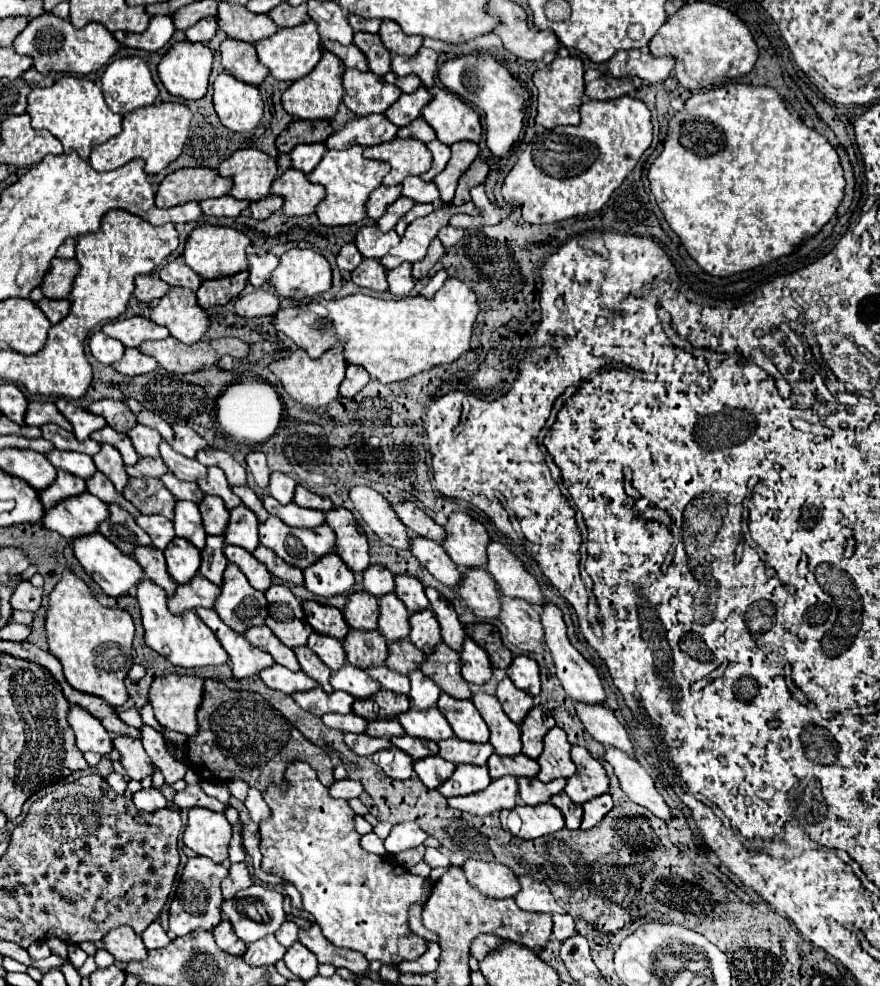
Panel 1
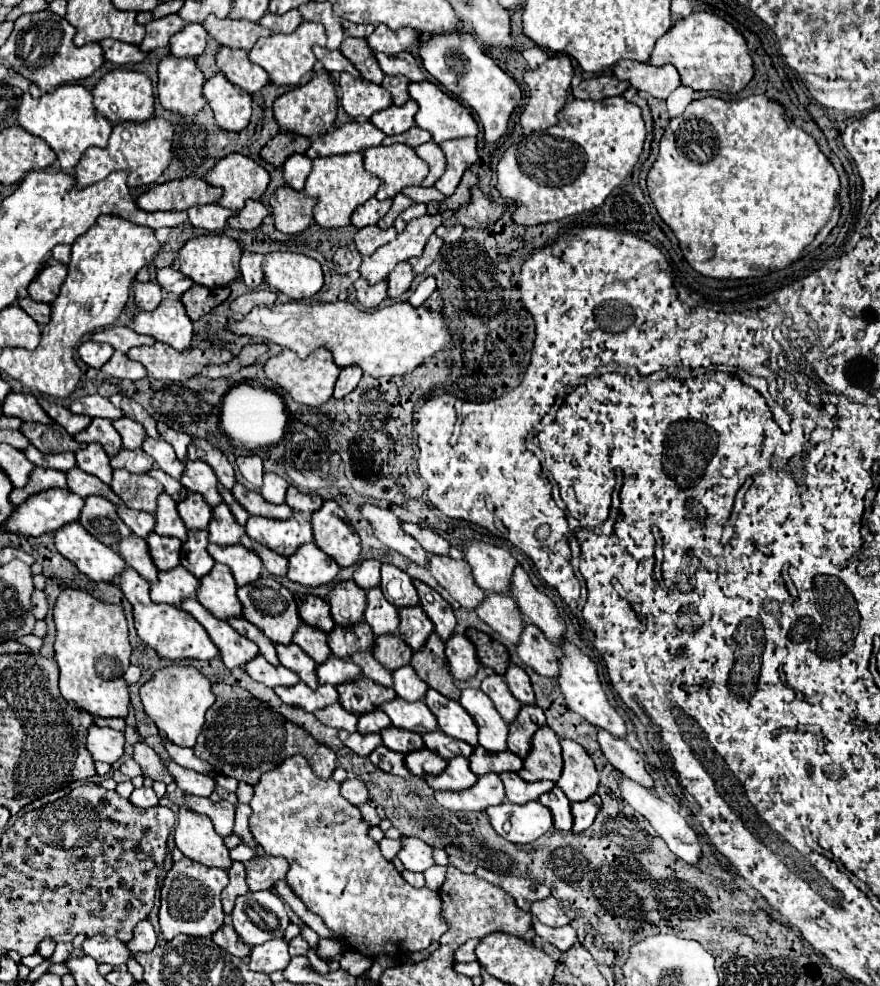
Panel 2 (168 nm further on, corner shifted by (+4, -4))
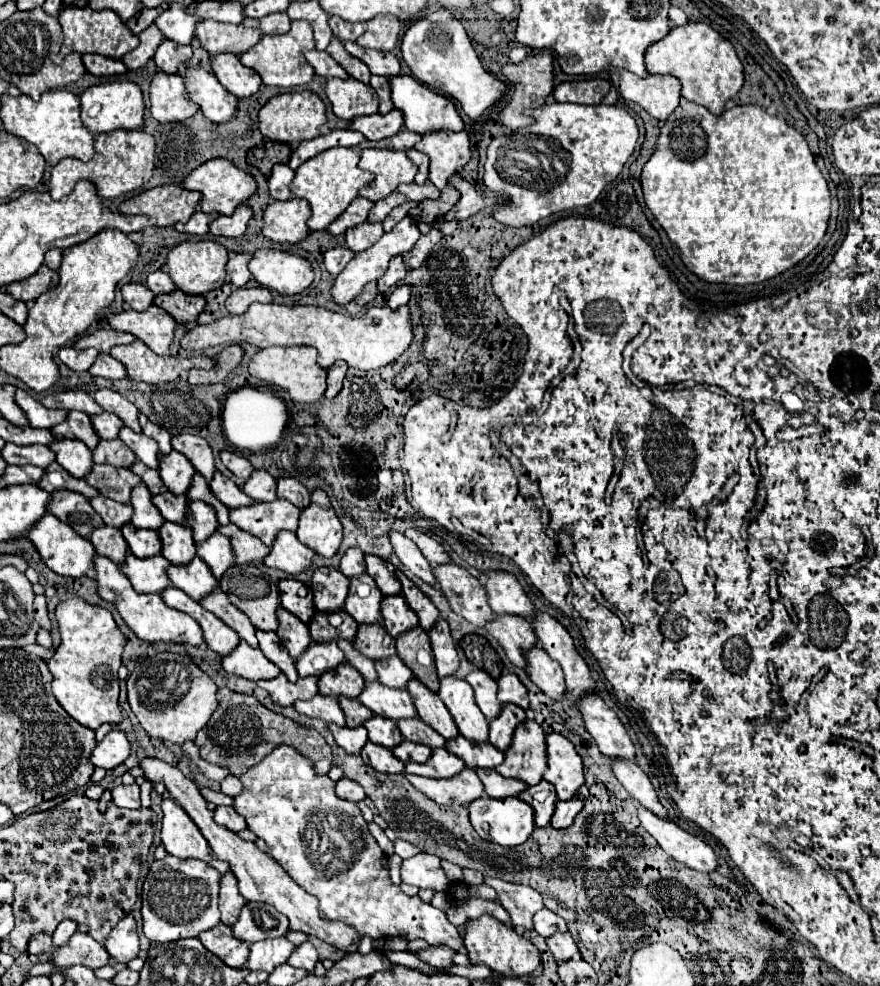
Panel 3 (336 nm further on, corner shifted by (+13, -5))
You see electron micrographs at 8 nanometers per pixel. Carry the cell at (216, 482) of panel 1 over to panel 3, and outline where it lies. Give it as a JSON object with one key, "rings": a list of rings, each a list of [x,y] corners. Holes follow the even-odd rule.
{"rings":[[[172,451],[170,455],[164,455],[160,459],[160,477],[166,485],[168,491],[172,491],[174,495],[186,495],[188,489],[192,487],[192,479],[194,479],[194,465],[190,465],[190,461],[180,455],[178,451]]]}

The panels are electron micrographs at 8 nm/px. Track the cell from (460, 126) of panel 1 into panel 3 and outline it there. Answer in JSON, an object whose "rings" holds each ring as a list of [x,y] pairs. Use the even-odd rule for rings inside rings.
{"rings":[[[410,75],[392,77],[390,85],[392,85],[392,103],[396,109],[400,109],[404,113],[404,127],[408,131],[426,135],[432,131],[462,131],[464,129],[464,121],[460,119],[456,105],[448,97],[428,89],[428,85],[416,81]]]}

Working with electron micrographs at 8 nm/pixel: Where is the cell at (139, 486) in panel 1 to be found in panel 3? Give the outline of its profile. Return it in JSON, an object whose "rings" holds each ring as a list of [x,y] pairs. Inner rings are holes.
{"rings":[[[96,465],[90,475],[86,475],[86,481],[96,487],[104,497],[118,503],[130,503],[132,489],[142,483],[142,479],[130,469],[112,465]]]}

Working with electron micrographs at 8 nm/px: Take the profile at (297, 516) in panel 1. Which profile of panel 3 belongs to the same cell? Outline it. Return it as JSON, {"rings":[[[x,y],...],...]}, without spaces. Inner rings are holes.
{"rings":[[[216,471],[214,479],[210,481],[212,493],[228,507],[228,509],[238,509],[238,507],[250,507],[254,499],[250,499],[234,481],[224,477],[220,471]]]}

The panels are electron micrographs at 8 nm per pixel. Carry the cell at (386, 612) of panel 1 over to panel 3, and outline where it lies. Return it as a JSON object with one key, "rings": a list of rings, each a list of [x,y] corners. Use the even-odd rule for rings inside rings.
{"rings":[[[364,573],[360,575],[360,579],[352,579],[350,581],[350,593],[344,605],[344,611],[354,617],[360,625],[372,625],[372,623],[380,623],[382,619],[382,593],[376,587],[374,579]]]}

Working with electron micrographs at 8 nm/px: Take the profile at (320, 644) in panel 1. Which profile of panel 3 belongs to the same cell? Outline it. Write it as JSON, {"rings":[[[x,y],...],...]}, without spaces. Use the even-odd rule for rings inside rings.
{"rings":[[[282,607],[278,609],[278,621],[280,621],[280,627],[278,627],[276,635],[280,637],[280,641],[288,649],[288,653],[294,659],[298,659],[298,655],[302,655],[312,643],[308,625],[302,623],[296,615],[284,611]]]}

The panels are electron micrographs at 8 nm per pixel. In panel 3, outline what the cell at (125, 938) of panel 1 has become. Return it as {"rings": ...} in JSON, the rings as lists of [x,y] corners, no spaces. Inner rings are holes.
{"rings":[[[74,933],[64,947],[54,949],[52,961],[60,969],[72,967],[72,965],[100,969],[100,967],[108,965],[110,955],[104,951],[104,945],[100,945],[88,933]]]}

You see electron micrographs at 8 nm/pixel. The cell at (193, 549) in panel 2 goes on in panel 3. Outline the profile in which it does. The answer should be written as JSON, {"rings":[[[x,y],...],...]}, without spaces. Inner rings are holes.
{"rings":[[[164,523],[158,535],[162,539],[162,555],[172,565],[188,565],[196,557],[196,543],[188,525]]]}

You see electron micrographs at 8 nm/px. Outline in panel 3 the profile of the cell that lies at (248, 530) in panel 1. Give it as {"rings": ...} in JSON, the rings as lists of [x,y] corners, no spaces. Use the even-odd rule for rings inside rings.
{"rings":[[[190,501],[188,525],[192,527],[194,539],[198,543],[206,541],[218,529],[218,519],[214,515],[214,507],[210,507],[210,505],[202,503],[202,501]]]}

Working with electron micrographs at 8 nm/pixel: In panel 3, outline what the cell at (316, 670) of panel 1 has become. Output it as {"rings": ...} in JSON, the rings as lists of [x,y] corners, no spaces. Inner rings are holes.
{"rings":[[[256,631],[258,643],[260,643],[260,651],[274,663],[280,667],[280,671],[290,679],[290,683],[298,681],[298,673],[296,673],[296,661],[288,655],[288,651],[282,647],[280,639],[276,633],[266,633],[266,631]]]}

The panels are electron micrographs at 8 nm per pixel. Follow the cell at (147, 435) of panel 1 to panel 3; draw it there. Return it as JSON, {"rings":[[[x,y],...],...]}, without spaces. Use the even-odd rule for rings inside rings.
{"rings":[[[102,413],[102,415],[94,415],[90,417],[94,423],[96,433],[100,435],[100,439],[118,439],[120,429],[124,427],[124,421],[112,413]]]}

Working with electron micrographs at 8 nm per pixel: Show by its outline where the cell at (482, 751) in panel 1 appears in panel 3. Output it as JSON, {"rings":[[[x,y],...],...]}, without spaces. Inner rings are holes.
{"rings":[[[404,719],[402,723],[398,723],[398,729],[404,735],[404,739],[428,745],[430,749],[438,749],[446,745],[446,739],[438,735],[432,727],[426,727],[426,723],[422,723],[420,719]]]}

